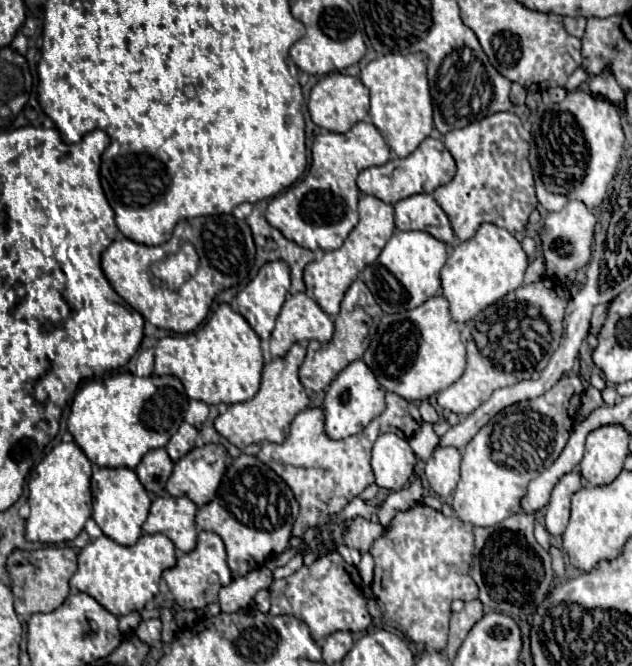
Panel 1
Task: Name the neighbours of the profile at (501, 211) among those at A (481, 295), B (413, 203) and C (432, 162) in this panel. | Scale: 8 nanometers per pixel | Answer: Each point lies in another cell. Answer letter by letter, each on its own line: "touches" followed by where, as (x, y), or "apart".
A: touches (494, 225)
B: touches (444, 213)
C: touches (454, 163)

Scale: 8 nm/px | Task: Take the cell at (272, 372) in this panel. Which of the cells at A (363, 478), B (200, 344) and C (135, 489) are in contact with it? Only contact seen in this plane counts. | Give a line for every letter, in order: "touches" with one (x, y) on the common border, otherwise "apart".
A: touches (288, 429)
B: touches (255, 393)
C: apart

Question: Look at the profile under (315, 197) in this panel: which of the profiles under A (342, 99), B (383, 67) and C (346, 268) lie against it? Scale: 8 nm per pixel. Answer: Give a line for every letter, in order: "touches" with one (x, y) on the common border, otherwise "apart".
A: touches (347, 129)
B: touches (382, 135)
C: touches (351, 229)

